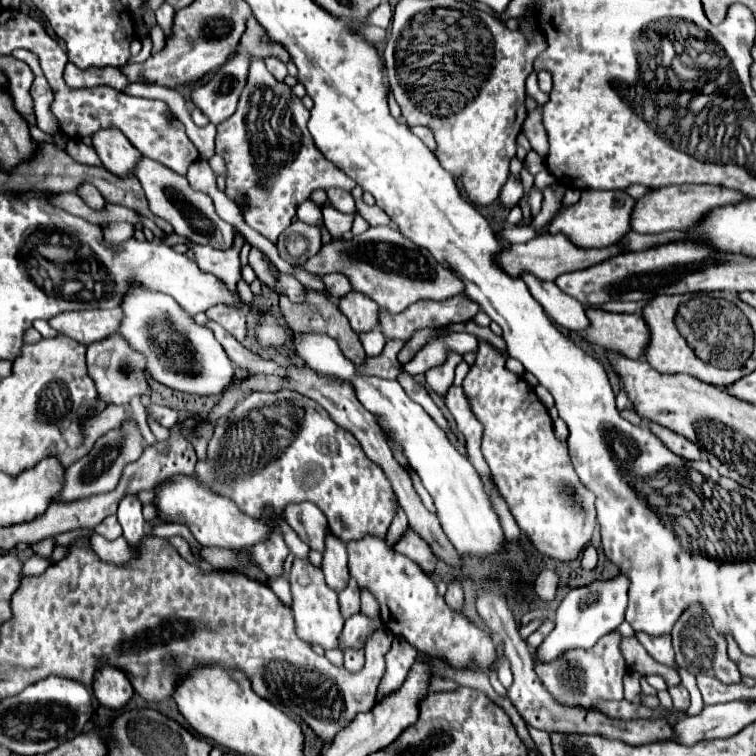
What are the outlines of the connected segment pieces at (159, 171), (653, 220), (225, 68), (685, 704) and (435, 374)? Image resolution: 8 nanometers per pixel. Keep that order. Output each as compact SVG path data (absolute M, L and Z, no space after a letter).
M141 158L137 162L137 174L135 174L147 194L149 206L155 216L167 220L177 234L191 238L197 244L207 244L213 248L231 248L235 238L235 228L227 222L223 222L213 208L213 200L209 194L193 190L185 176L175 174L167 166L159 166L159 162L153 162L151 158Z
M681 184L681 186L653 188L645 196L637 198L637 206L633 206L631 230L641 232L641 234L659 234L665 230L685 230L685 228L697 224L707 210L711 210L715 206L723 206L723 204L733 204L743 198L745 196L735 190L721 188L721 186L705 186L705 184L701 184L701 186Z
M235 52L229 60L213 74L207 84L199 84L191 92L191 102L201 108L213 124L227 120L245 88L245 78L249 76L249 54Z
M675 686L675 688L669 688L669 694L677 708L685 708L685 710L689 708L689 692L687 690L679 690L679 686Z
M449 354L447 362L443 366L437 366L437 368L431 368L425 372L425 378L427 378L427 384L441 396L445 394L445 390L449 390L449 386L453 384L453 372L455 372L455 366L463 360L463 356L459 354Z

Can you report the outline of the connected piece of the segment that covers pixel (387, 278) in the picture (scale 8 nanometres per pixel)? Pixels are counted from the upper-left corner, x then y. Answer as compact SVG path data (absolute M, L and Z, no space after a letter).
M375 226L351 240L331 242L323 246L317 256L309 258L301 268L319 276L329 272L345 274L357 292L369 294L369 298L373 298L379 308L389 314L401 312L421 298L445 300L457 294L465 296L465 286L461 286L461 280L457 274L453 274L453 270L441 266L429 254L429 250L409 242L409 238L391 226Z

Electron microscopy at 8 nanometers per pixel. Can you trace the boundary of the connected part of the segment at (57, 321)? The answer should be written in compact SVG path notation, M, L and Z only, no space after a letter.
M81 310L81 312L65 312L47 320L51 328L57 332L89 346L99 342L101 338L115 334L121 322L121 310Z

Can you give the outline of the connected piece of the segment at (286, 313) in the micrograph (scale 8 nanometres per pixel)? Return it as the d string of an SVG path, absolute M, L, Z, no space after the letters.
M307 290L305 292L305 302L289 302L289 298L285 298L285 294L279 294L279 308L281 308L281 314L283 314L283 318L287 322L287 328L291 332L295 332L295 334L307 334L307 332L327 334L327 336L331 336L341 346L341 352L355 366L367 362L367 354L365 354L363 346L361 346L359 336L353 334L353 330L349 326L349 320L341 314L341 310L337 308L337 304L327 298L327 294L317 292L317 290Z

